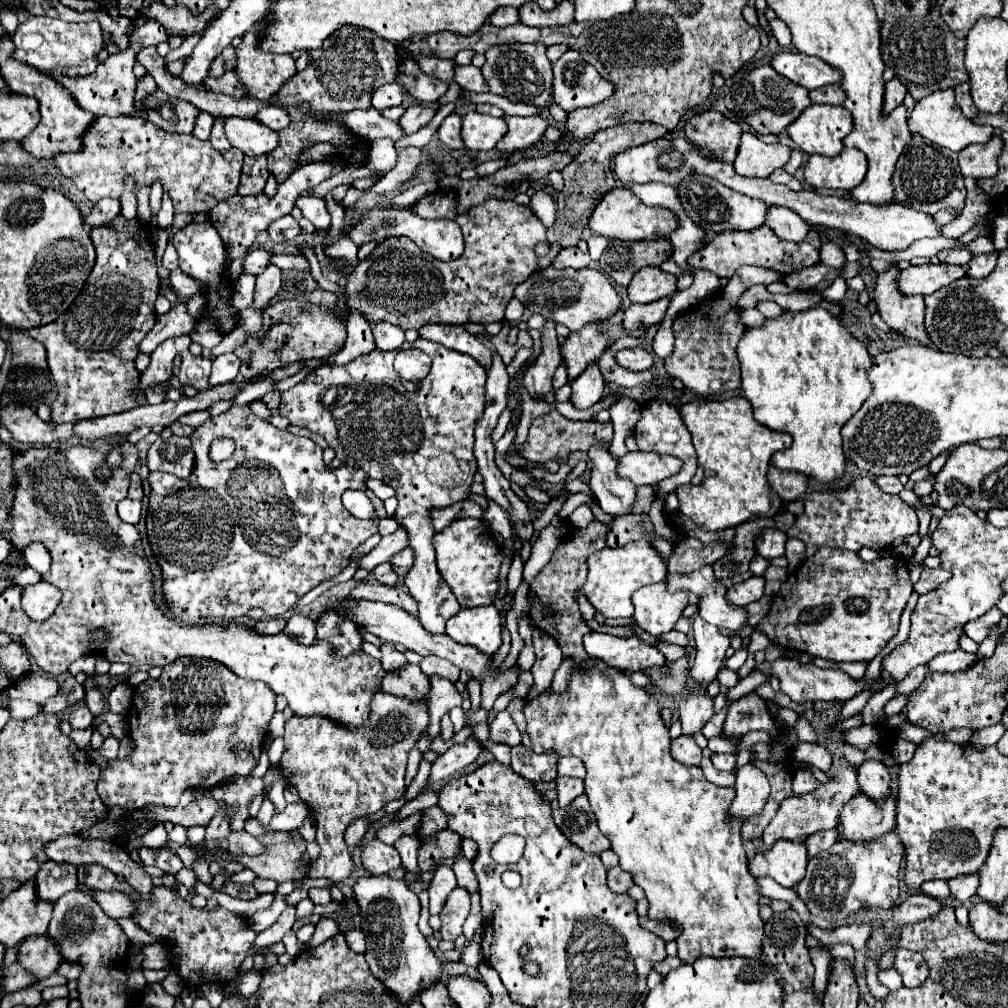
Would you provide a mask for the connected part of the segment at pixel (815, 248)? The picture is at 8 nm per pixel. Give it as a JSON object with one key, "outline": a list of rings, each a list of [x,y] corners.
{"outline":[[[767,225],[753,231],[725,231],[717,233],[709,243],[705,243],[699,251],[689,257],[689,265],[695,269],[707,269],[717,277],[731,277],[741,265],[757,265],[765,269],[773,269],[781,275],[789,275],[803,267],[819,263],[819,247],[821,239],[815,229],[807,233],[803,243],[789,243],[779,239]]]}

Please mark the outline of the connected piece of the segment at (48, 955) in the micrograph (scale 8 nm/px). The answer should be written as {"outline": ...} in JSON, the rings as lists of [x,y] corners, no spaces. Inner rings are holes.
{"outline":[[[29,937],[23,941],[17,951],[17,965],[21,965],[27,973],[31,973],[37,981],[55,973],[57,965],[61,963],[61,953],[53,949],[53,941],[49,937]]]}

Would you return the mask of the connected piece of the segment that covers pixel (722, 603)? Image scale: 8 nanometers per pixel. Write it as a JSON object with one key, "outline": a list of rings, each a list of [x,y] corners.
{"outline":[[[707,565],[689,575],[667,575],[669,591],[691,591],[701,597],[699,615],[717,627],[729,631],[741,631],[747,627],[747,611],[725,601],[725,585],[713,577],[713,569]]]}

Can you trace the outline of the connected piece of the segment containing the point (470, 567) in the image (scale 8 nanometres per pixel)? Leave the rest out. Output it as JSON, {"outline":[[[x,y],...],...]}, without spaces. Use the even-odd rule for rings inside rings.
{"outline":[[[455,519],[449,527],[445,527],[443,531],[435,533],[433,537],[433,547],[437,553],[437,569],[441,573],[441,577],[445,579],[445,583],[449,585],[451,593],[455,595],[455,599],[459,601],[461,607],[479,607],[479,605],[491,605],[497,599],[499,593],[499,569],[505,561],[505,553],[503,547],[495,543],[495,537],[489,529],[489,525],[483,519]]]}

